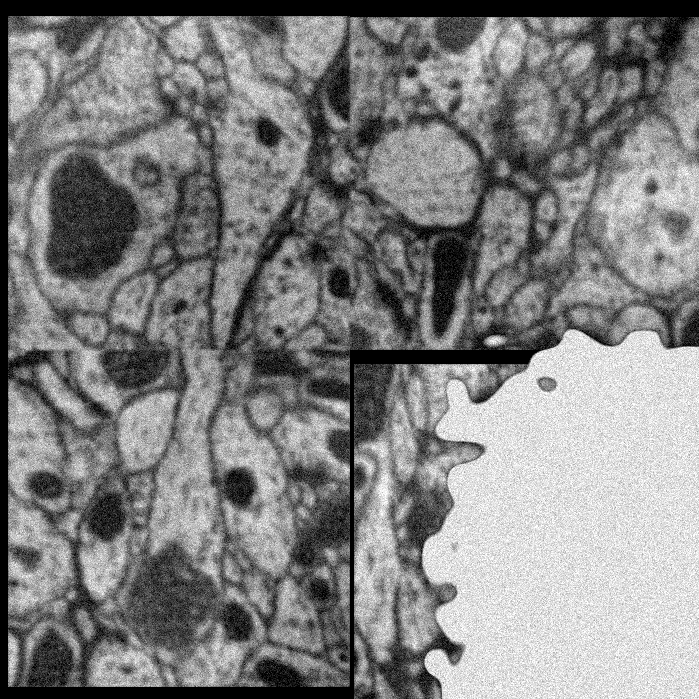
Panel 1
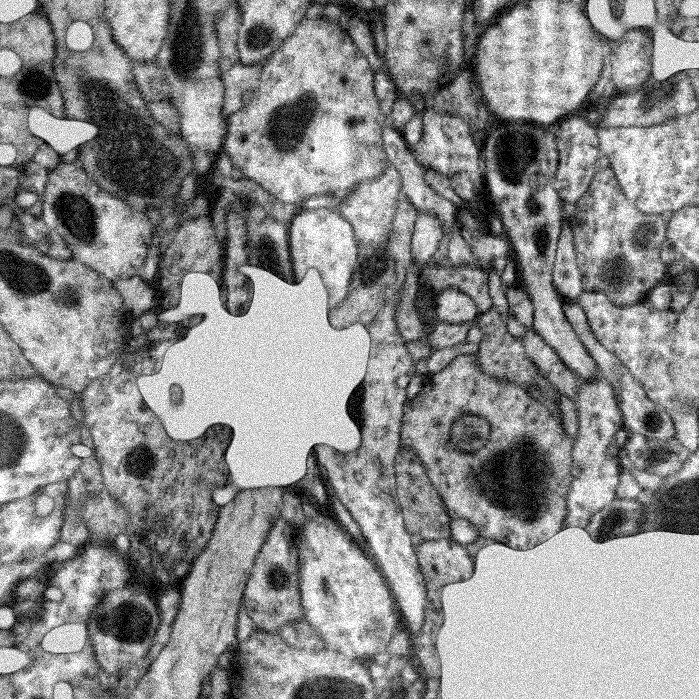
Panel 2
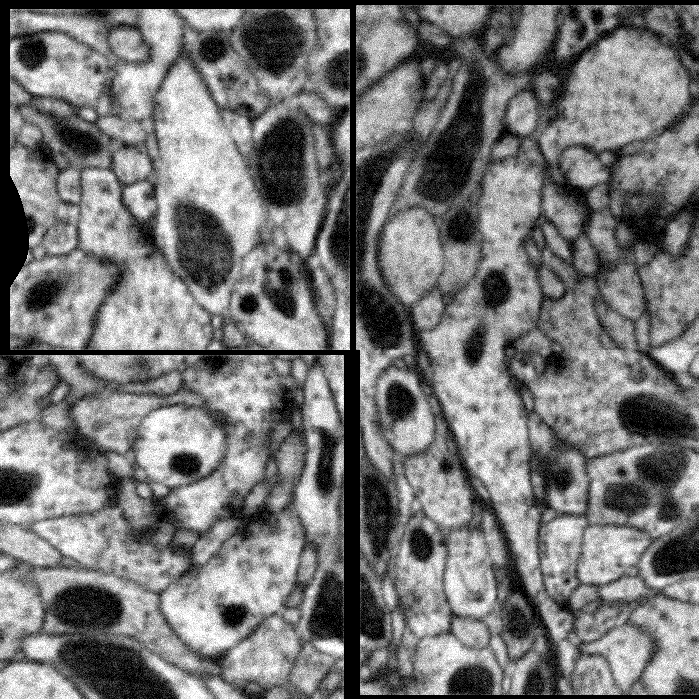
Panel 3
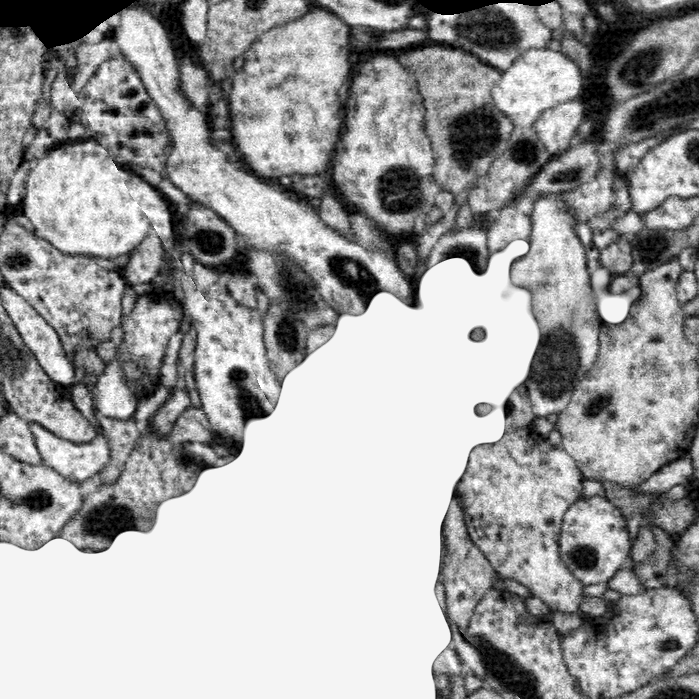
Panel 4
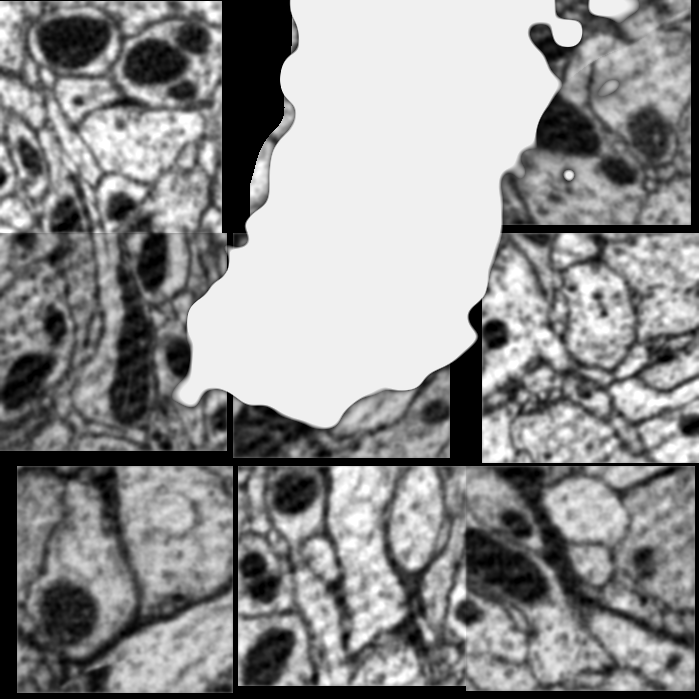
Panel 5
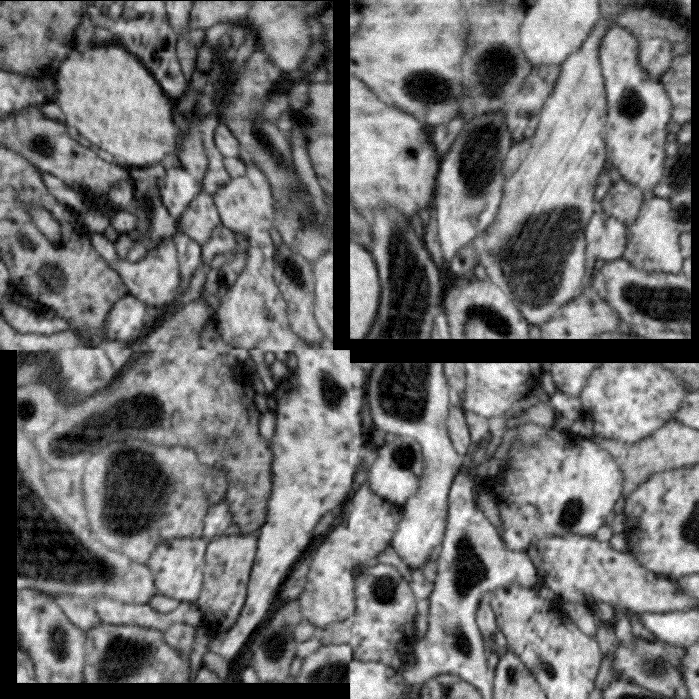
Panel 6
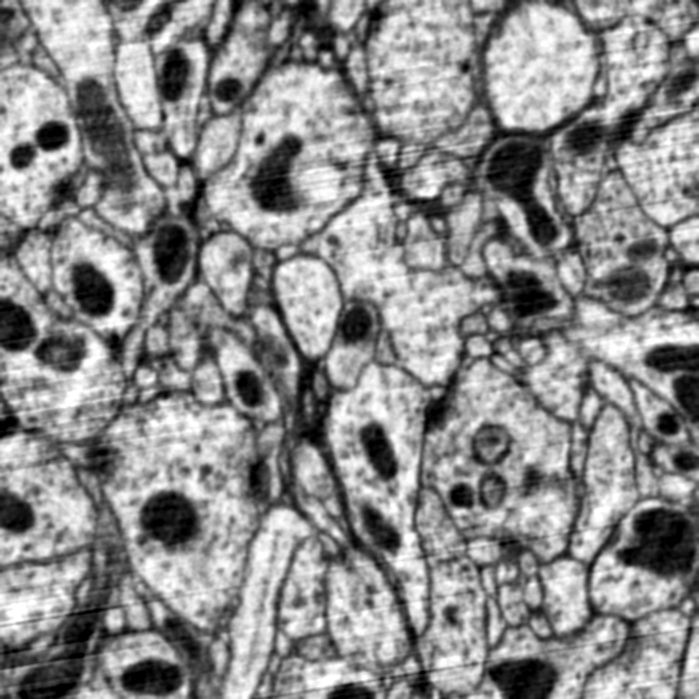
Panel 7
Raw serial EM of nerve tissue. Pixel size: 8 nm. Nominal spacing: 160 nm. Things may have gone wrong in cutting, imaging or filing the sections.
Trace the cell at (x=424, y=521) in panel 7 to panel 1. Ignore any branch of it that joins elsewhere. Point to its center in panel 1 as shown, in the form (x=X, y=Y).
(x=195, y=235)

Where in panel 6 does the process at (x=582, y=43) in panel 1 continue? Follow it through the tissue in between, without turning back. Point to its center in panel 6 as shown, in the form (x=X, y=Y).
(x=205, y=10)

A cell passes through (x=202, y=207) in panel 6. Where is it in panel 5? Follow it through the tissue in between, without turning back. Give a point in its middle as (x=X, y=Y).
(x=603, y=330)

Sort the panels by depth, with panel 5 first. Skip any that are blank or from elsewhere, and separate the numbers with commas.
5, 4, 3, 6, 1, 2, 7

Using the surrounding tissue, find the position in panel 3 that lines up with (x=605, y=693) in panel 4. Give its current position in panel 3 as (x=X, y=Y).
(x=170, y=593)

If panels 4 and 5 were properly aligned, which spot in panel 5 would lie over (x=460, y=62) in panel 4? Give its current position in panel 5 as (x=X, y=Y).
(x=658, y=485)

